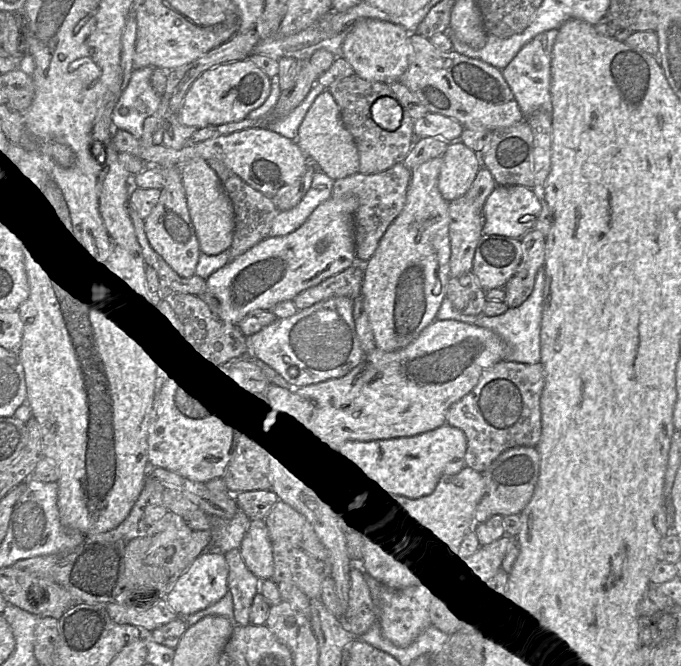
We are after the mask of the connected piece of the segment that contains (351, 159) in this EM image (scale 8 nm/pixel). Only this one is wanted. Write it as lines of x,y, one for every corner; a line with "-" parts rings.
326,89
318,95
304,116
295,140
305,156
313,159
321,172
336,180
359,171
359,154
354,139
345,128
340,110

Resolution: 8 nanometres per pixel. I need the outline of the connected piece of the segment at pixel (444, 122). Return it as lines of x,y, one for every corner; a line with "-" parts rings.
431,112
413,122
415,138
435,137
448,143
460,140
463,129
455,119

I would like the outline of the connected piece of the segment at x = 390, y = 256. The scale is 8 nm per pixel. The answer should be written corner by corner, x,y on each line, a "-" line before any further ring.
442,157
430,159
411,170
411,179
407,189
406,202
399,215
388,226
384,235
372,257
364,265
364,277
361,288
362,302
364,310
368,316
369,323
373,332
375,347
386,352
392,352
404,348
412,342
420,332
430,325
435,319
437,311
445,298
447,283
449,280
449,260
450,260
450,240
449,240
449,202
445,200
438,188
438,179
442,167

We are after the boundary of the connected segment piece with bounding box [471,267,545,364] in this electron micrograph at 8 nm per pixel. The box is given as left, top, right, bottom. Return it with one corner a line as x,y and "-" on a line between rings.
543,267
536,274
532,293
521,305
515,308
508,308
503,314
494,317
487,317
483,314
479,314
474,324
471,324
490,329
501,338
504,346
503,361
513,361
525,364
537,364
540,362
540,331
544,285
545,275

